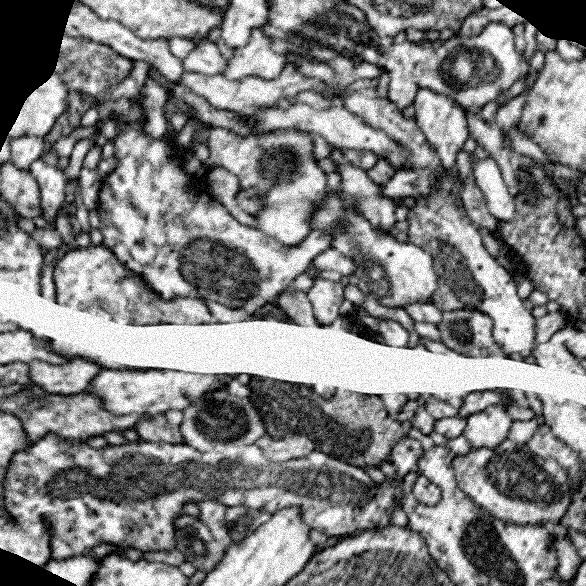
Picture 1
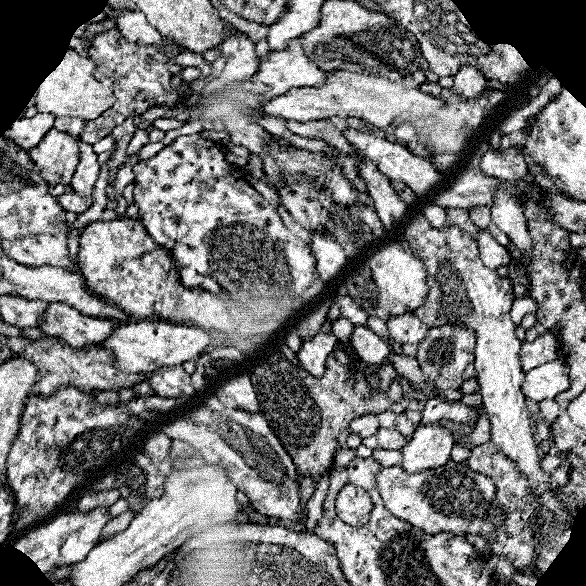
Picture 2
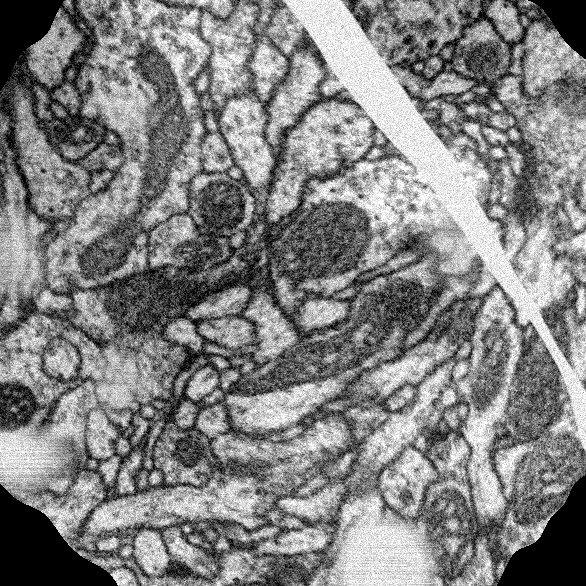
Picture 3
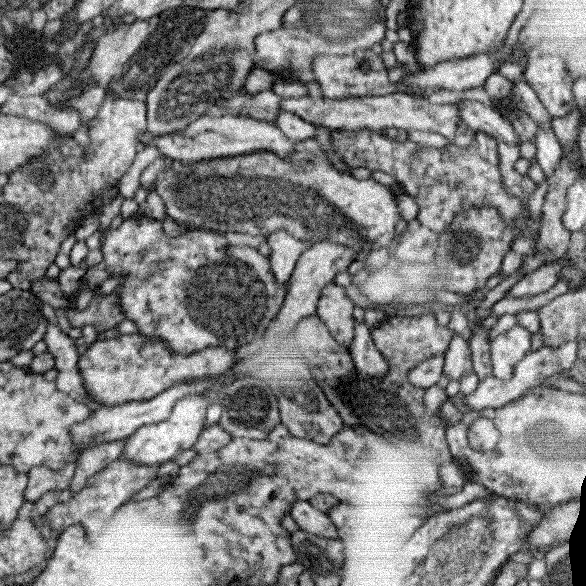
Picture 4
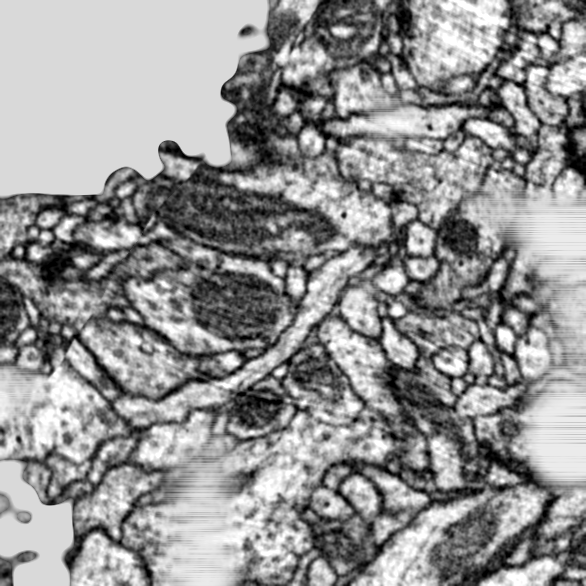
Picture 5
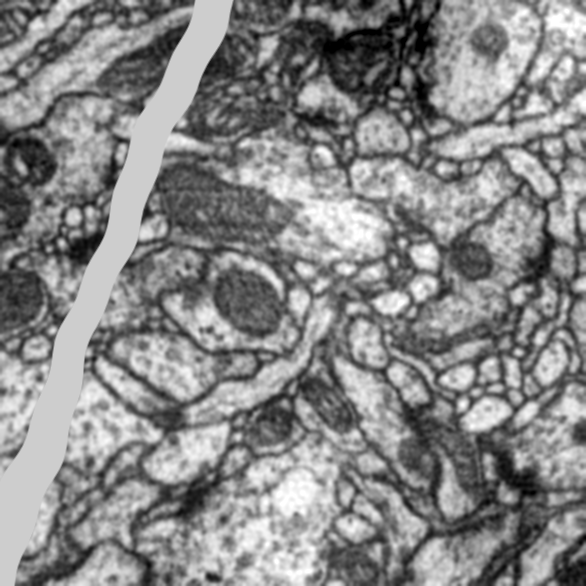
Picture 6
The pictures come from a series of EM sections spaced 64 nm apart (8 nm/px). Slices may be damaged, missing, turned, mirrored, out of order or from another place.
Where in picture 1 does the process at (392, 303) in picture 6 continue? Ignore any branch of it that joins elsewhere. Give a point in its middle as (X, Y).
(396, 336)

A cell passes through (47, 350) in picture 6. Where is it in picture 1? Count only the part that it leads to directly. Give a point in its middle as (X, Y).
(49, 240)

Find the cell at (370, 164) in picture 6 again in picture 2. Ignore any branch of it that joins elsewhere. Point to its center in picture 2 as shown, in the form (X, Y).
(460, 291)

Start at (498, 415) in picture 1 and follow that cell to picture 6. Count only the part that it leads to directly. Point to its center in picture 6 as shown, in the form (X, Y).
(552, 365)

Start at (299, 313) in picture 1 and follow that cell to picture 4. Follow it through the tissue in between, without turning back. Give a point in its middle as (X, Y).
(328, 361)

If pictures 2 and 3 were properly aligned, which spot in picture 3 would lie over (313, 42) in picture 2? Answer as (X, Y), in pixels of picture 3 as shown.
(562, 326)

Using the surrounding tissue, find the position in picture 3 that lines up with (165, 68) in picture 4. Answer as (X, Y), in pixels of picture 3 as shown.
(523, 363)

